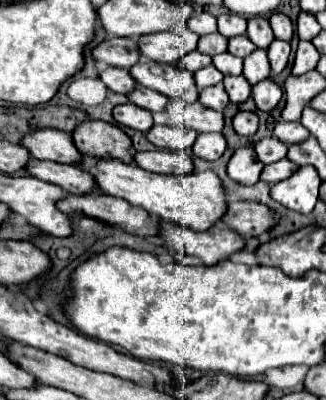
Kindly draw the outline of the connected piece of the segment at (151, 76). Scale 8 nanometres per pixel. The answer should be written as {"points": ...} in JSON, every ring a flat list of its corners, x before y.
{"points":[[141,60,129,68,133,80,143,84,145,88,157,90,167,98,179,98,183,102,195,102,199,92,193,80,193,74,187,70,179,70,175,64,161,64,151,60]]}

